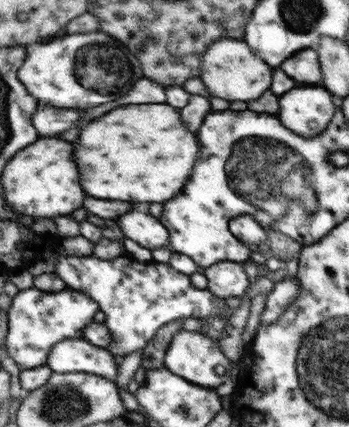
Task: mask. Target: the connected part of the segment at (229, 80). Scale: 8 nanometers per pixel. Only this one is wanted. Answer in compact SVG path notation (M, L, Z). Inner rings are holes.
M219 39L208 45L201 57L199 68L198 79L202 81L206 93L228 102L258 99L268 89L272 79L272 69L264 61L256 59L246 43L234 39Z

